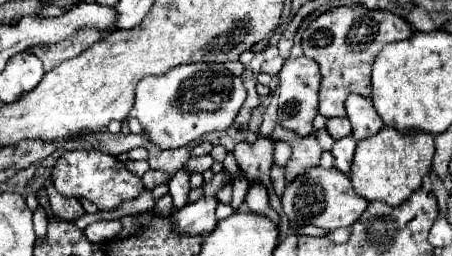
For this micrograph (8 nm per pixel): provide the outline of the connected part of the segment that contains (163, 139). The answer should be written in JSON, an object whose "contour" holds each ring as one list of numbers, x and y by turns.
{"contour":[[191,63,169,73,145,77,137,85,131,117,137,117,145,127,145,135,161,149,189,145,211,131,227,129,237,117,247,97,241,77,235,77,221,63]]}

